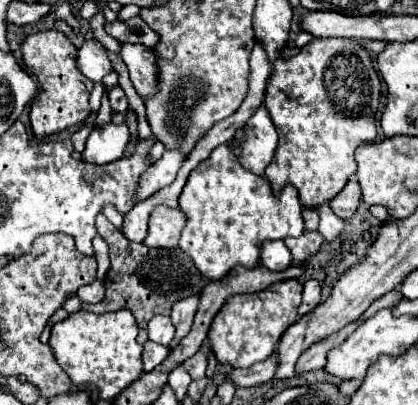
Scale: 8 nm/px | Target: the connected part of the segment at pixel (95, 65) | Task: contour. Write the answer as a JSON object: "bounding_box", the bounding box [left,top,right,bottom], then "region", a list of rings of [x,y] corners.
{"bounding_box":[77,38,113,113],"region":[[[95,38],[85,40],[85,44],[77,52],[77,68],[89,80],[93,80],[94,89],[89,99],[89,105],[91,106],[91,112],[97,113],[100,109],[101,98],[104,92],[102,78],[105,74],[113,72],[113,64],[109,60],[107,48]]]}

